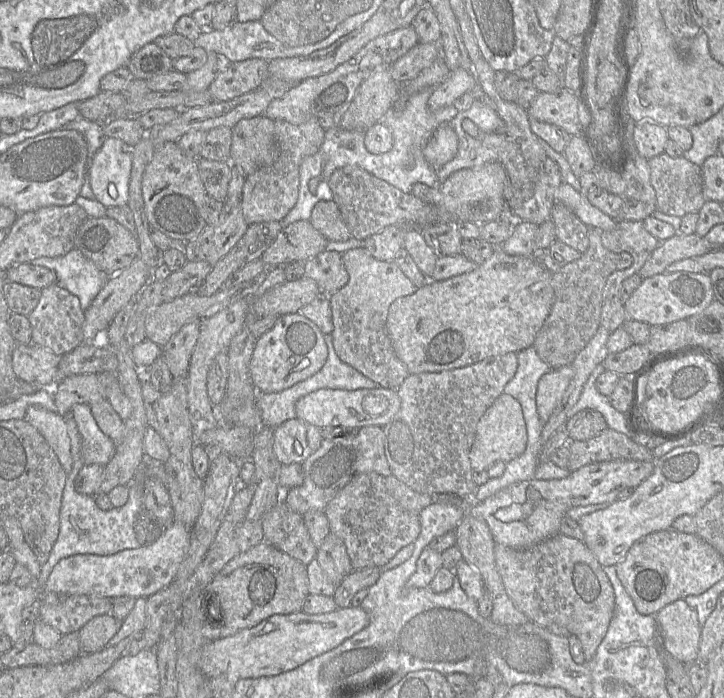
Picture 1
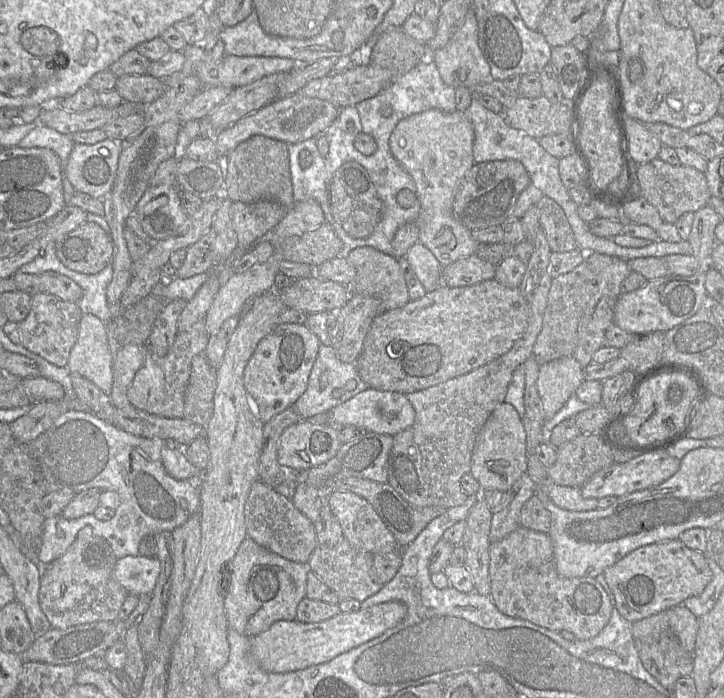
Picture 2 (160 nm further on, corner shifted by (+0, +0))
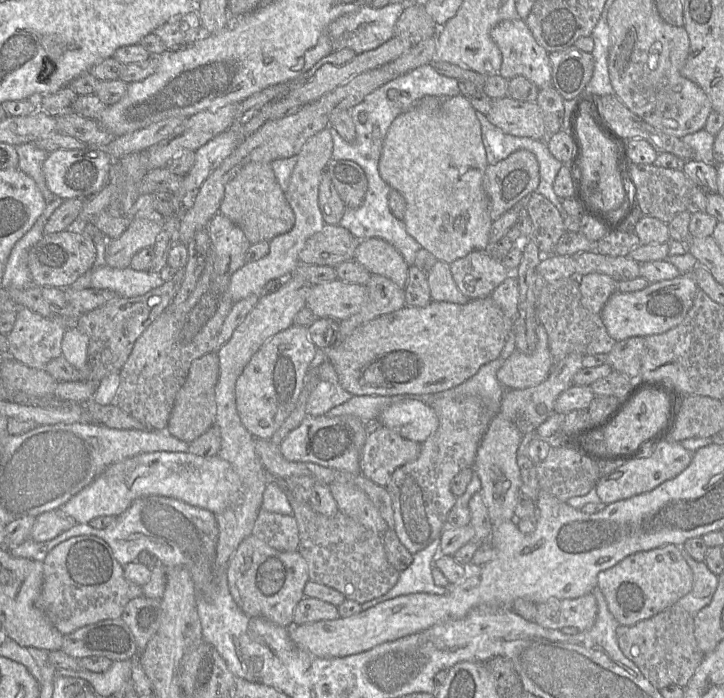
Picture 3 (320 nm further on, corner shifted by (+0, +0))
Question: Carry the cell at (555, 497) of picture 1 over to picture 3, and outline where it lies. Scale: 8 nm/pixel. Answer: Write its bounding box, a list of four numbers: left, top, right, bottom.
[594,440,693,505]

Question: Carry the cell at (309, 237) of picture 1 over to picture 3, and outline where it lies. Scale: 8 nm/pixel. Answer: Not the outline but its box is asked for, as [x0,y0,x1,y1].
[299,224,359,267]

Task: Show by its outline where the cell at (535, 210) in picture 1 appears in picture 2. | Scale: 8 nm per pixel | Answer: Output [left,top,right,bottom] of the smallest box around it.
[387,228,553,508]

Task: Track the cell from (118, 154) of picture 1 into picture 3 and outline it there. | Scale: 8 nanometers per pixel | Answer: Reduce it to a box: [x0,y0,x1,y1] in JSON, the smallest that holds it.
[42,145,113,199]

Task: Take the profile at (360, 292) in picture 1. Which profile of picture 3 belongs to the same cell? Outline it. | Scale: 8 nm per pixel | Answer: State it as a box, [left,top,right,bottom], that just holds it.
[353,238,409,288]

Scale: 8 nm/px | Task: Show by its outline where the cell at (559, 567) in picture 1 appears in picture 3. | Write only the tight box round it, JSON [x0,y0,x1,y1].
[534,592,598,632]

